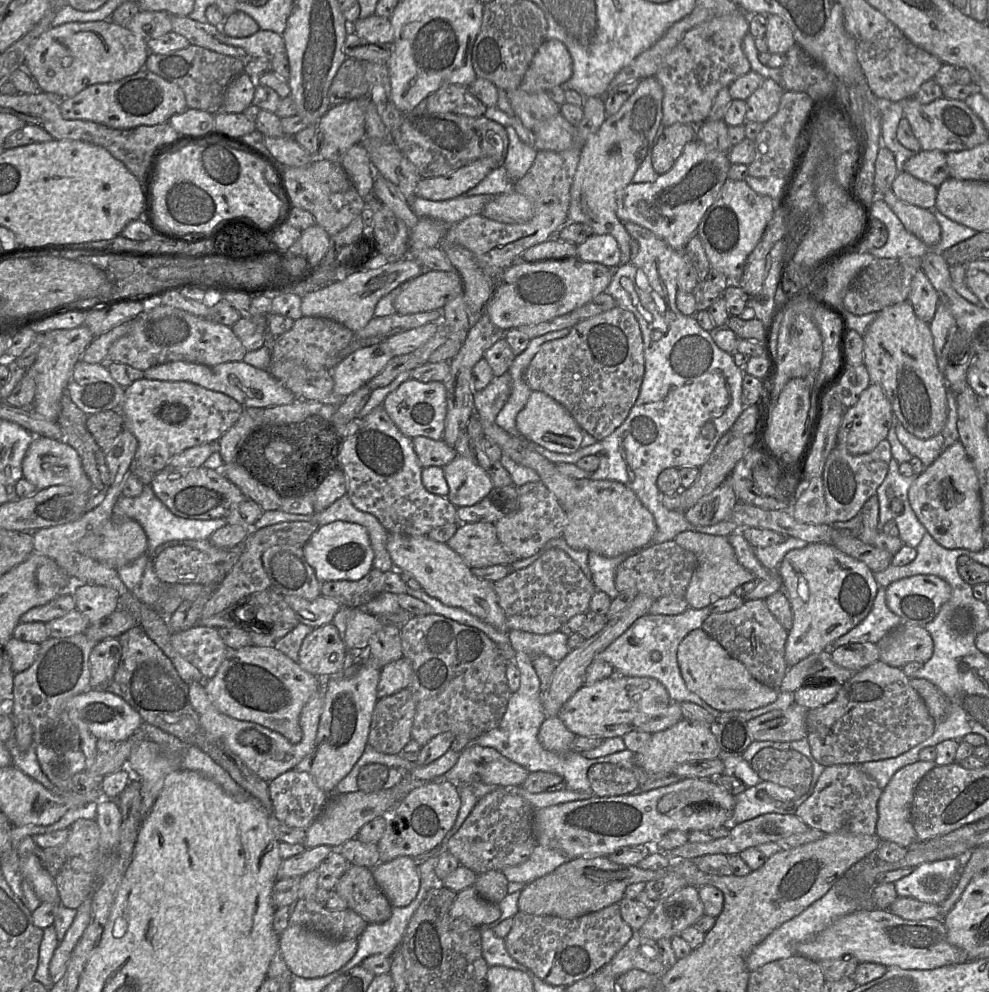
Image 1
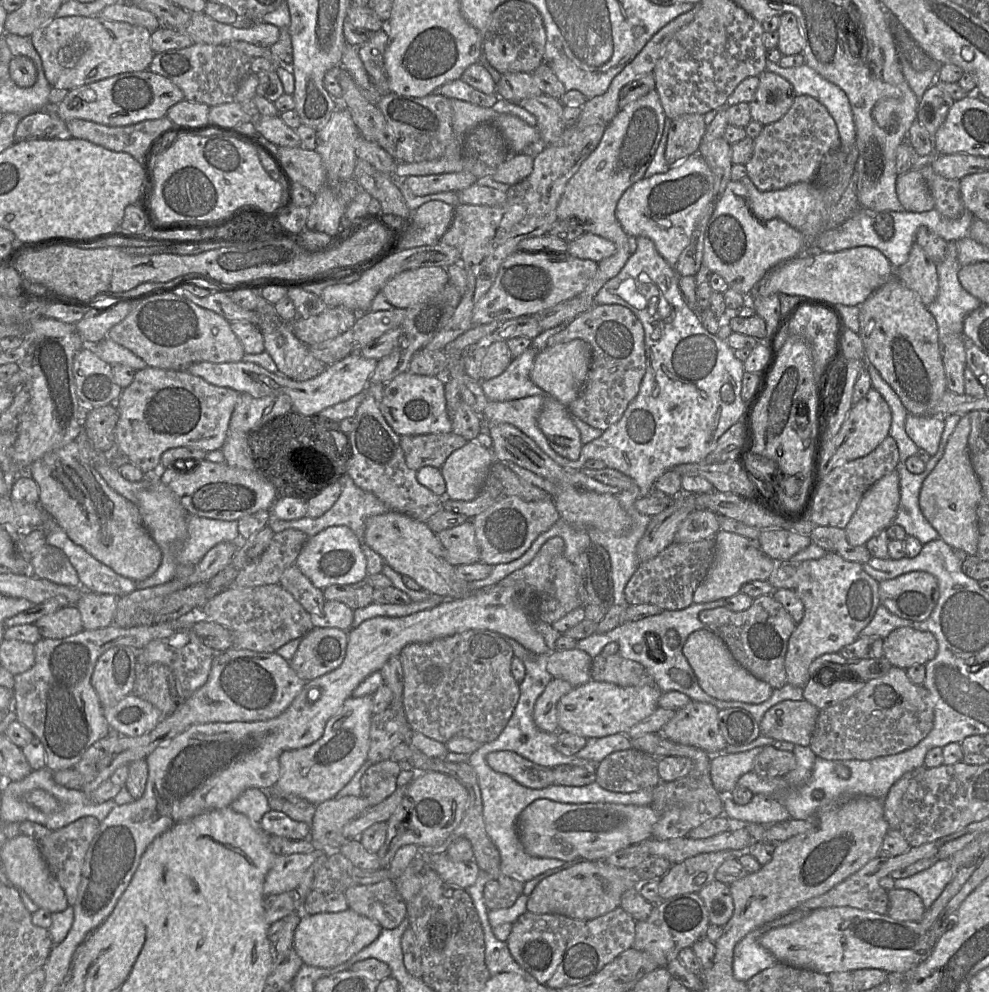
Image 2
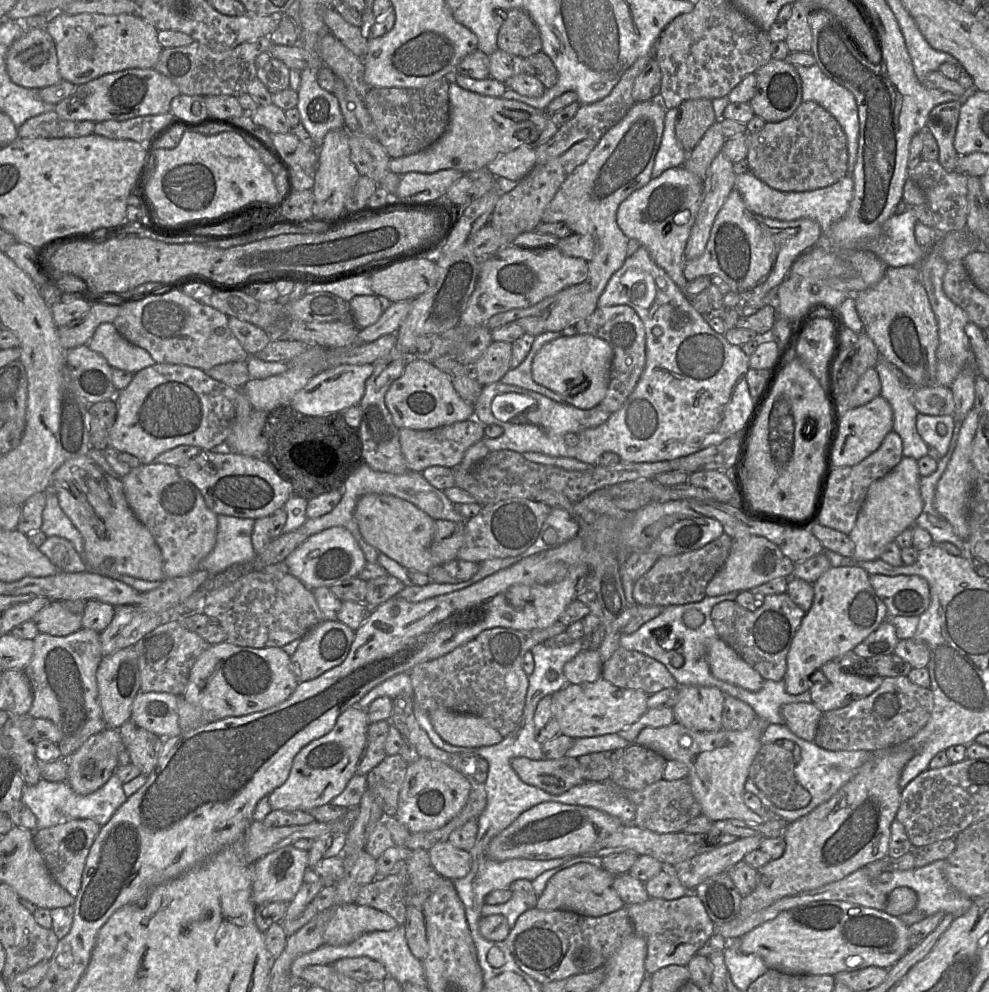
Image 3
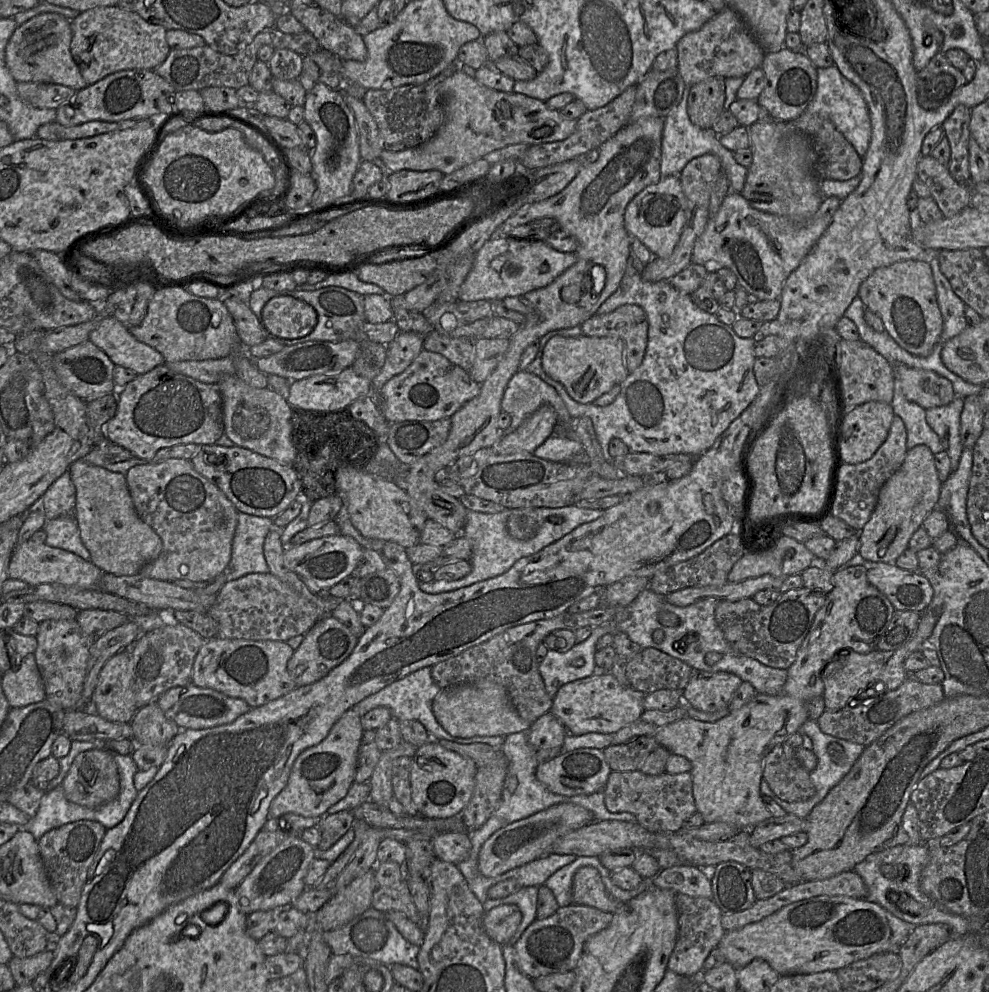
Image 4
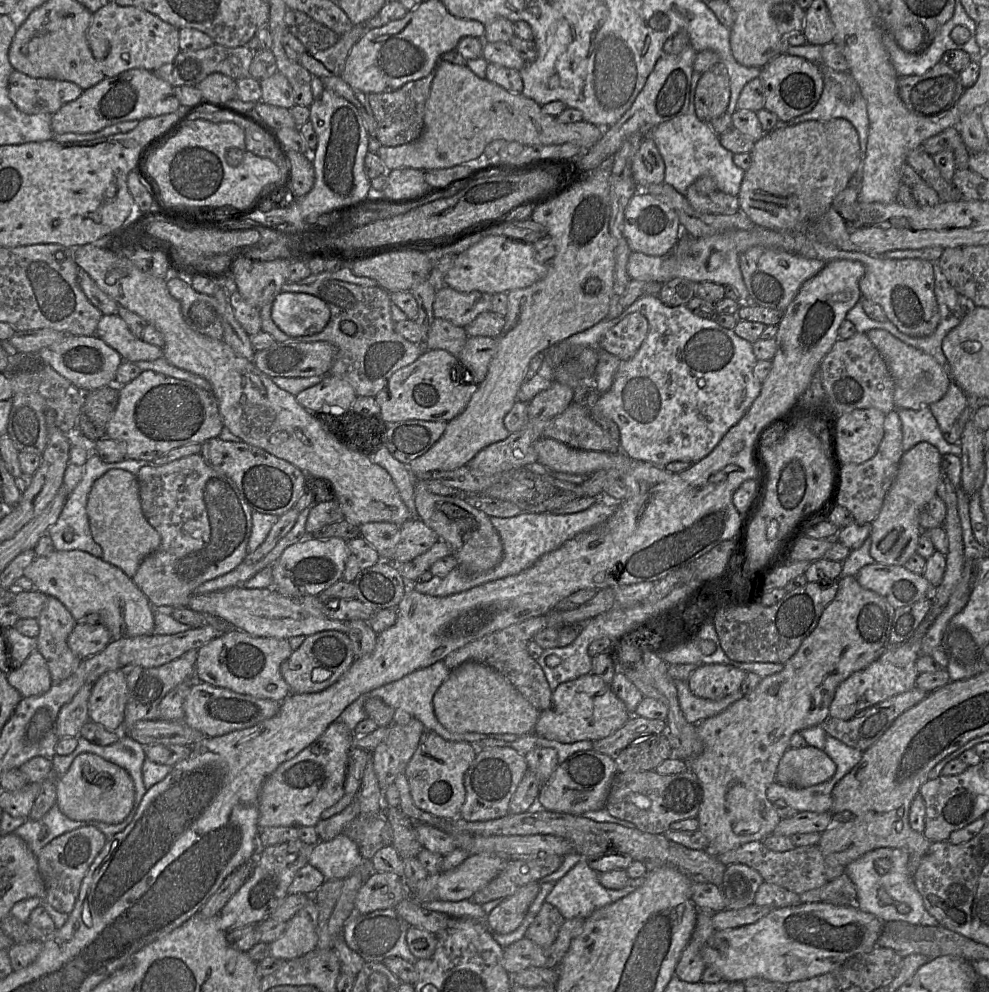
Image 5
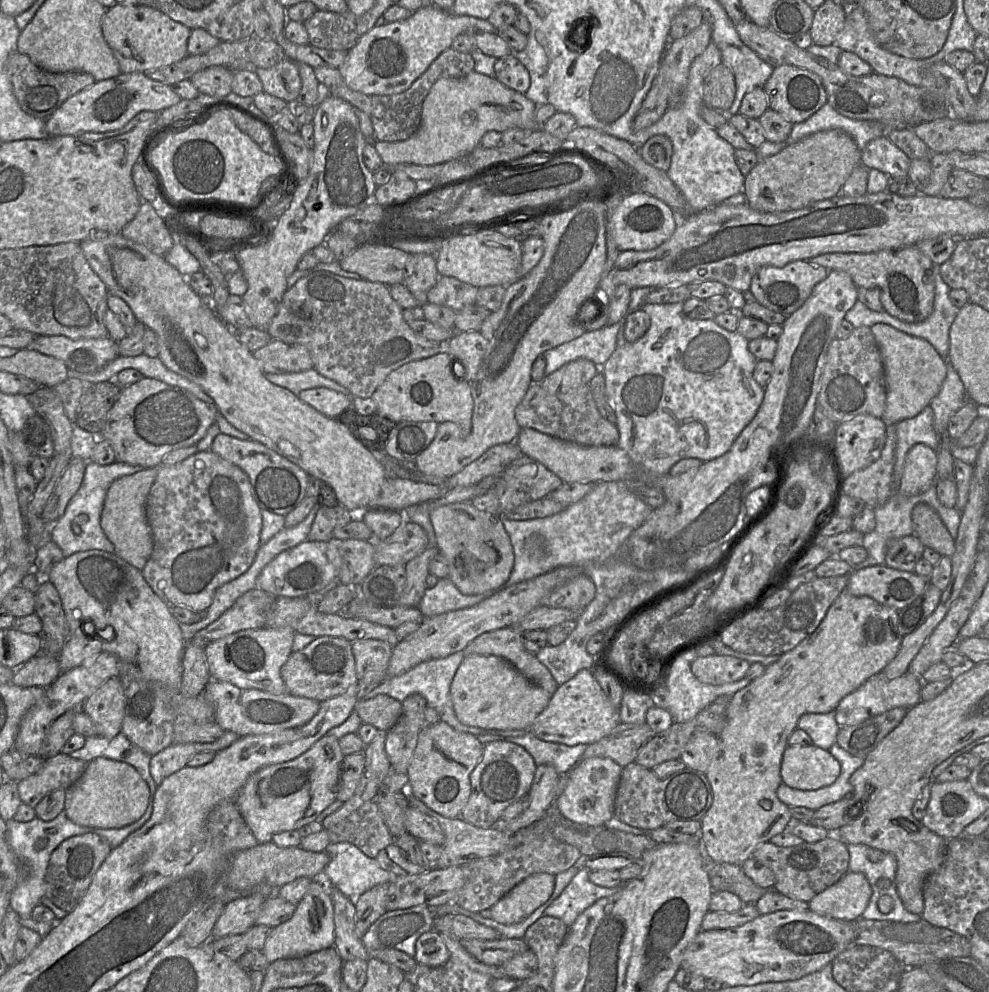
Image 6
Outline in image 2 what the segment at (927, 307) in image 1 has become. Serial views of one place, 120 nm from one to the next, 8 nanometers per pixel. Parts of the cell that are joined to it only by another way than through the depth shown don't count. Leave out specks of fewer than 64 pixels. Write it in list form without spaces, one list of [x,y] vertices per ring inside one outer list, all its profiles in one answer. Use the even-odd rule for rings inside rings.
[[[916,242],[911,247],[908,260],[896,269],[896,276],[908,289],[918,294],[926,307],[936,299],[938,293],[936,264]]]

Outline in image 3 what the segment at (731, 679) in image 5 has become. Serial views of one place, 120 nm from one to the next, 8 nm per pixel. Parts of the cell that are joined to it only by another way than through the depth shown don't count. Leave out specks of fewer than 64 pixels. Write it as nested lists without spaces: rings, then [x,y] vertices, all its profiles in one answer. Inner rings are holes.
[[[678,686],[678,701],[672,707],[675,722],[695,731],[722,729],[725,694],[717,687]]]

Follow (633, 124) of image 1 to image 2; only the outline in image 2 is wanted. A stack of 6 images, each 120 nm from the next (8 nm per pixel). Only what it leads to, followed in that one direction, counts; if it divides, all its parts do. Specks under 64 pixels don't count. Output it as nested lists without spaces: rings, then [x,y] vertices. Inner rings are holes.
[[[656,89],[630,102],[606,126],[598,146],[565,186],[556,209],[557,218],[579,221],[585,232],[610,240],[616,248],[612,256],[597,263],[595,276],[580,295],[594,298],[601,287],[621,271],[631,255],[629,235],[617,221],[615,209],[624,191],[644,178],[661,139],[665,121],[666,115]]]

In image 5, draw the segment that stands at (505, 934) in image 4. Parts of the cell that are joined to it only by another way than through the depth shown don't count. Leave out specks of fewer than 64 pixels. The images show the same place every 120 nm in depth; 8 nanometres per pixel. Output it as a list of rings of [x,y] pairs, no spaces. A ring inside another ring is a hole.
[[[534,881],[518,889],[487,914],[485,925],[492,934],[508,934],[522,923],[529,906],[540,890],[540,881]]]

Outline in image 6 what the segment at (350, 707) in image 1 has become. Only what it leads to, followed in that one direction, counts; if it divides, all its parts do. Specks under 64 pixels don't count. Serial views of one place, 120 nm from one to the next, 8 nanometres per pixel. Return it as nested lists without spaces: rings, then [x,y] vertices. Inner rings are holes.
[[[324,735],[298,757],[253,773],[237,794],[235,803],[257,841],[271,842],[274,834],[297,830],[317,819],[336,799],[343,757],[339,739]]]

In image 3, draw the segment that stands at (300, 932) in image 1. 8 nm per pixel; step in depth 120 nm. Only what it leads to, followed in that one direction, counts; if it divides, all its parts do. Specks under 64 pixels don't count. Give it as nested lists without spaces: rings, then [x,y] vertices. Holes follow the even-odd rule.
[[[357,905],[335,906],[324,932],[324,944],[338,946],[347,944],[364,933],[389,931],[398,923],[379,910]]]

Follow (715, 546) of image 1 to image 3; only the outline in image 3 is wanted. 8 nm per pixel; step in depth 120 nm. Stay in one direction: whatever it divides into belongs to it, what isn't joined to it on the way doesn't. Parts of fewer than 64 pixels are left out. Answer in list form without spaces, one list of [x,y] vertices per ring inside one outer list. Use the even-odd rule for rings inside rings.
[[[745,535],[732,538],[729,555],[706,587],[708,597],[751,590],[777,578],[791,578],[795,563],[786,557],[780,547],[762,536]]]

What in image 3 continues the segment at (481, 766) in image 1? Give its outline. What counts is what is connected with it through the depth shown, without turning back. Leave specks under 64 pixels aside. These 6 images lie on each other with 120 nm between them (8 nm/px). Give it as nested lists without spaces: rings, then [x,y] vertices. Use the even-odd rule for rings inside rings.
[[[567,755],[559,759],[541,760],[514,757],[510,764],[523,782],[554,795],[585,782],[578,759]]]

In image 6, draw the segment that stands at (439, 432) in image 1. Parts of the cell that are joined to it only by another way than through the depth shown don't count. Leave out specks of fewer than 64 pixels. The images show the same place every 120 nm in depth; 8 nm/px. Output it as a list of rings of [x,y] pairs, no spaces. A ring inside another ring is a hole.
[[[443,348],[441,352],[429,358],[411,361],[393,370],[388,374],[384,382],[376,389],[374,394],[371,396],[371,398],[375,401],[377,405],[376,413],[396,423],[405,422],[405,421],[435,421],[438,424],[443,422],[454,422],[459,426],[461,436],[463,438],[466,438],[467,436],[470,435],[472,431],[472,414],[473,414],[473,407],[474,407],[474,400],[472,397],[472,384],[471,382],[465,380],[463,378],[464,376],[459,375],[461,373],[460,371],[464,371],[464,370],[457,370],[456,366],[459,363],[457,363],[456,361],[454,365],[454,361],[455,360],[453,359],[453,357],[446,351],[445,348]]]

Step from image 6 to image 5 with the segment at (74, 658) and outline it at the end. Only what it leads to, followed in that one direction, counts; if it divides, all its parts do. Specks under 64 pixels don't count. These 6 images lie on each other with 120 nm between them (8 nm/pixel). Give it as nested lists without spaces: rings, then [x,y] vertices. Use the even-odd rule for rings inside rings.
[[[76,623],[68,637],[68,646],[80,659],[87,659],[101,652],[112,641],[109,630],[103,624]]]

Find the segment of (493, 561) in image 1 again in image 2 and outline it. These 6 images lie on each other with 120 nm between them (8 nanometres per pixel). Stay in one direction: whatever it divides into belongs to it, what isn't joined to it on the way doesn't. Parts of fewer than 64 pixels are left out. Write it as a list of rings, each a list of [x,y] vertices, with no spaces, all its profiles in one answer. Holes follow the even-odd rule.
[[[471,521],[437,534],[444,548],[445,559],[454,567],[480,561],[480,550]]]

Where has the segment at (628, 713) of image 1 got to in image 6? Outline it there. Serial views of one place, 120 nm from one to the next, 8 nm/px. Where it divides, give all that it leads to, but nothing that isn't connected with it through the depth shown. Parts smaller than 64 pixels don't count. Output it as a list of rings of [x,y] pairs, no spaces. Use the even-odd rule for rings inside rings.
[[[581,669],[571,679],[558,685],[547,706],[532,722],[529,730],[539,739],[566,745],[591,744],[611,732],[621,722],[618,708],[614,707],[595,679],[592,669]]]

